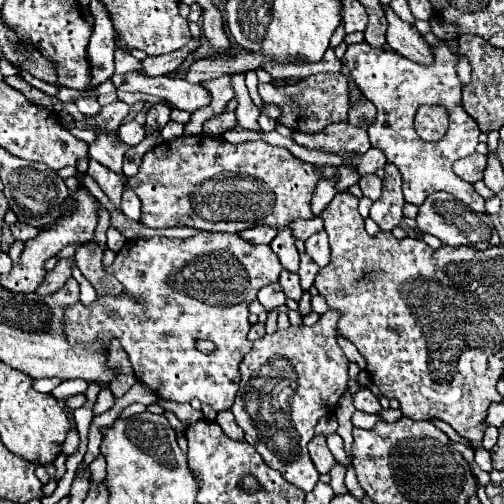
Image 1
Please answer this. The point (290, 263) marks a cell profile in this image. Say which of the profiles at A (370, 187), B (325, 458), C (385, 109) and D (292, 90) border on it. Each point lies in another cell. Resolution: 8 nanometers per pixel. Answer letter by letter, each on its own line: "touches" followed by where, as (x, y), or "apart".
A: apart
B: apart
C: apart
D: apart

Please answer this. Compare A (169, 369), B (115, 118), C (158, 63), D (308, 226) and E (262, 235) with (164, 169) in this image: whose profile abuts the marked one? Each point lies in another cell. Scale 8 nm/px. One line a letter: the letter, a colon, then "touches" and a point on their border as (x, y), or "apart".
A: touches (219, 232)
B: apart
C: apart
D: touches (300, 218)
E: touches (258, 225)

